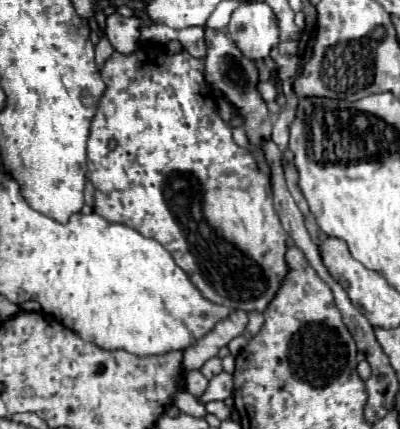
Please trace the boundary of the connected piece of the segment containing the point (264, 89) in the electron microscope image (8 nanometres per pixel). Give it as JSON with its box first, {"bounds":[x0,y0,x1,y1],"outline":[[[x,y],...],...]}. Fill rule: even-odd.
{"bounds":[257,80,277,102],"outline":[[[273,80],[259,82],[257,90],[259,90],[259,94],[261,94],[261,98],[263,98],[265,102],[271,102],[271,100],[277,98],[277,88],[275,88],[275,82],[273,82]]]}

